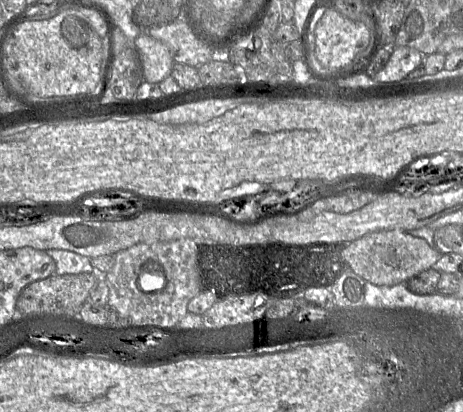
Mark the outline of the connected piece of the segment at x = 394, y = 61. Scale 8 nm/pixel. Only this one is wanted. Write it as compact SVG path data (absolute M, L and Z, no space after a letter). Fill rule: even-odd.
M393 47L392 54L385 67L372 78L380 83L400 82L415 68L422 65L424 57L421 52L411 47Z

